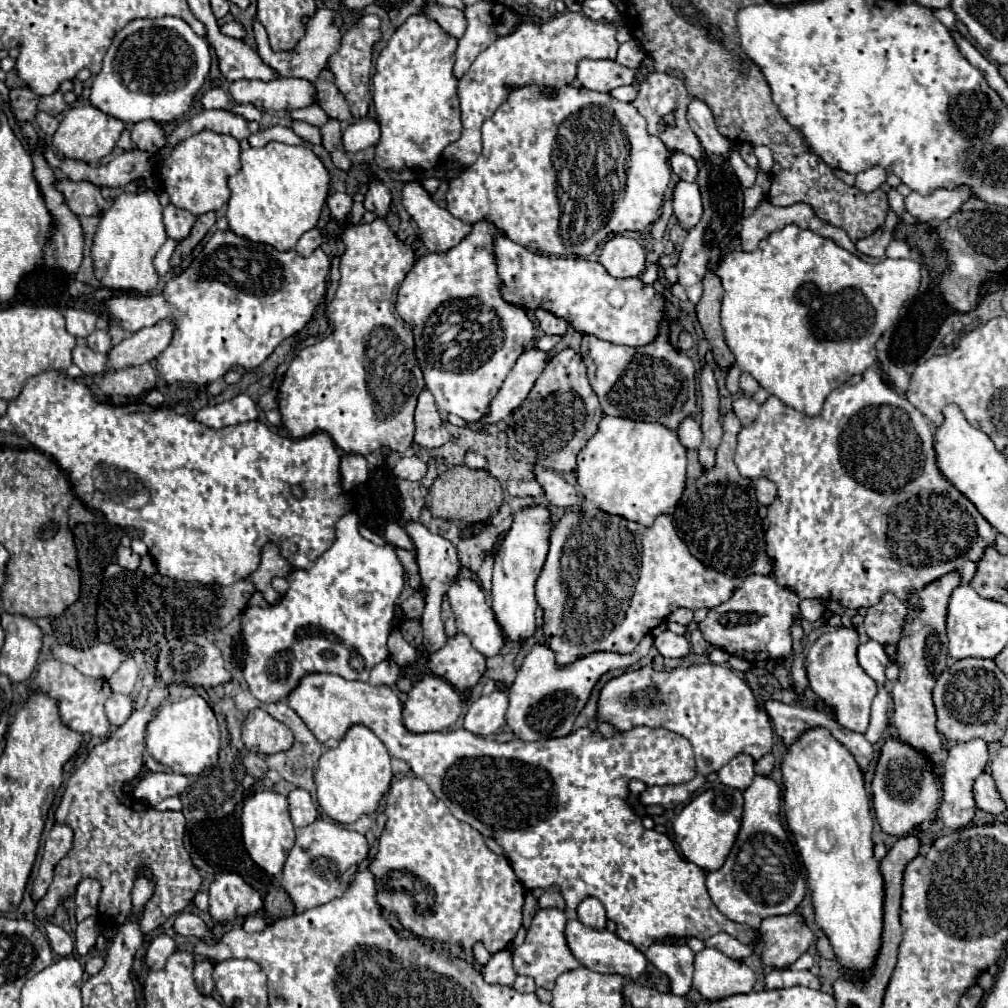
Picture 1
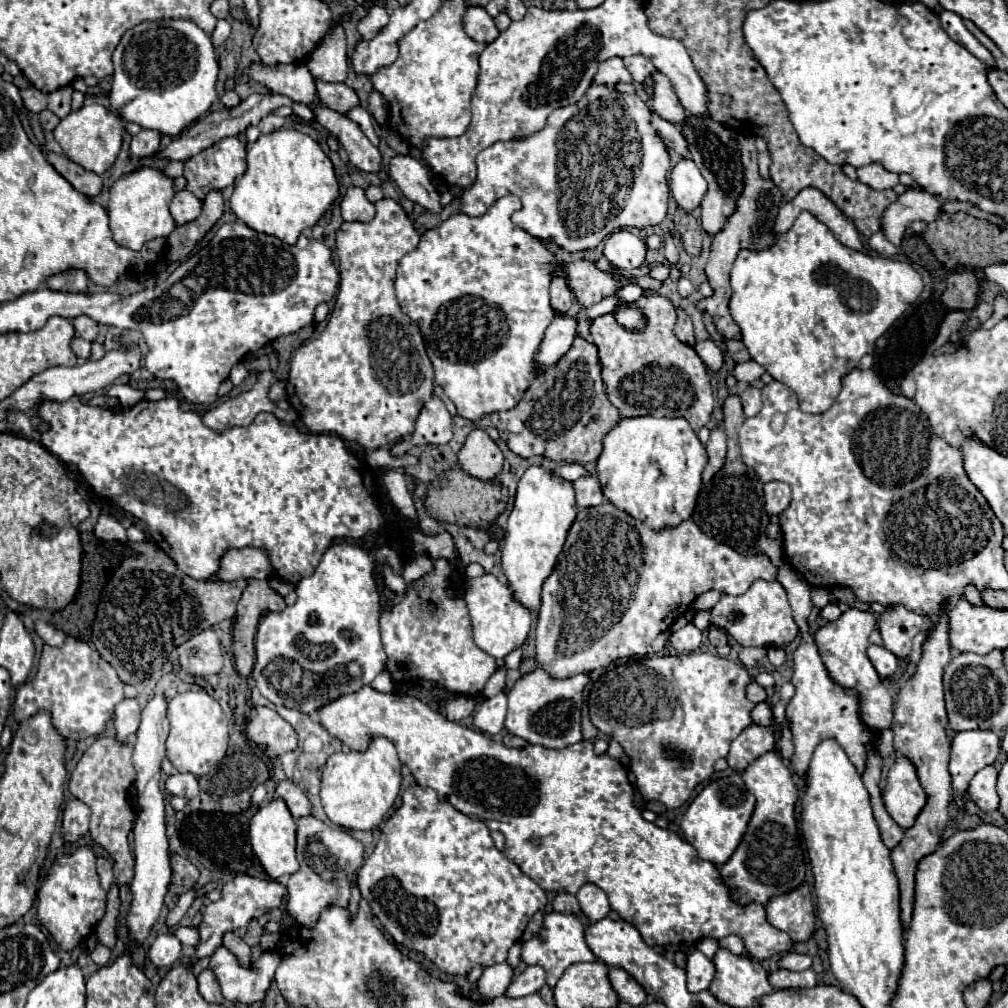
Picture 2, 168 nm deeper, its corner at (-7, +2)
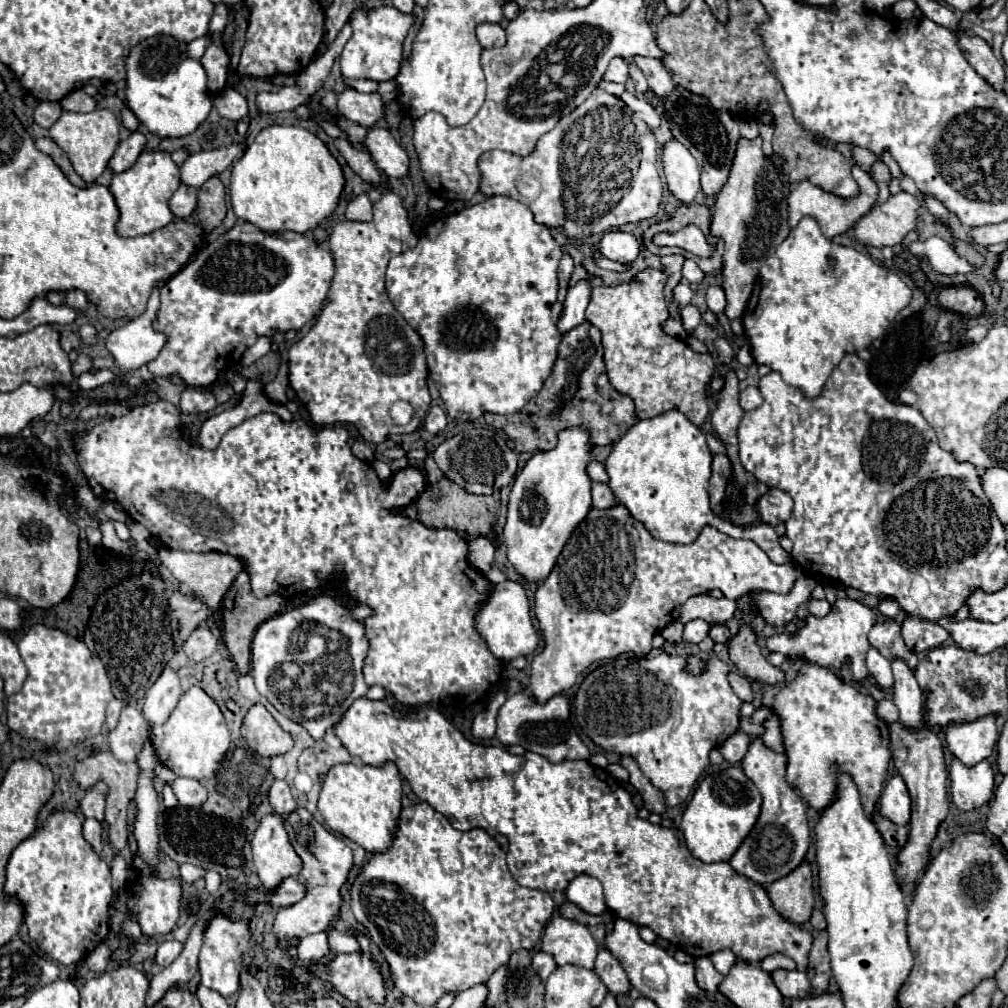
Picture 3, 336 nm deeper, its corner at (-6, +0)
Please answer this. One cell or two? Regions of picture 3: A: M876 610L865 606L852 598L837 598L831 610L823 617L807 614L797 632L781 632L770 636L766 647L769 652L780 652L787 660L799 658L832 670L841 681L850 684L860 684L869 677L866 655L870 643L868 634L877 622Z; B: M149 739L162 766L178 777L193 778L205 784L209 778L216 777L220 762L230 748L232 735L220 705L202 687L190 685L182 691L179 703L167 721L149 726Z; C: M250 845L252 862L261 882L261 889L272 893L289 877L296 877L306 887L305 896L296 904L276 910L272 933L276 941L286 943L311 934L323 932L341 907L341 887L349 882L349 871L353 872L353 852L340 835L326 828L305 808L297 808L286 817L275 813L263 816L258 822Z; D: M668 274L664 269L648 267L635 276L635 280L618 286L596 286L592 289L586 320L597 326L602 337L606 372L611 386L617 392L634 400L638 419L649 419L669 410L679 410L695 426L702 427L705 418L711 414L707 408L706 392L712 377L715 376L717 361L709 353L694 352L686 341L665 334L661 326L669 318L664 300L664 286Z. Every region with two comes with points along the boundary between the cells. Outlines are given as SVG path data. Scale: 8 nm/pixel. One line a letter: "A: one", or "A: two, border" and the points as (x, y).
A: one
B: one
C: two, border (284, 817), (284, 829), (292, 848), (301, 861), (301, 869), (297, 876)
D: one

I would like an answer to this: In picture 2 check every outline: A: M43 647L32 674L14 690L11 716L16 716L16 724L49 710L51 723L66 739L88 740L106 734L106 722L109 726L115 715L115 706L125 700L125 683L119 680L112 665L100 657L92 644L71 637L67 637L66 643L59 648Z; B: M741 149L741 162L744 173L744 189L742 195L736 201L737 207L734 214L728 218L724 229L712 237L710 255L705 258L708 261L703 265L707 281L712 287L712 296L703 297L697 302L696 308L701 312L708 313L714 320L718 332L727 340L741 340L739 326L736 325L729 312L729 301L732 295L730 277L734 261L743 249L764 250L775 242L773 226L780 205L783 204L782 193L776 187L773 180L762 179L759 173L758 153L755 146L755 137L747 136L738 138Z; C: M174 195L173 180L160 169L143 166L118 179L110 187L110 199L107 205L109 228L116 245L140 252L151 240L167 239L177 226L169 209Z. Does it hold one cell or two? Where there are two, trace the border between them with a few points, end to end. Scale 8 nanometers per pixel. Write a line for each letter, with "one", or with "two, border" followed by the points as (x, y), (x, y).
A: one
B: one
C: one

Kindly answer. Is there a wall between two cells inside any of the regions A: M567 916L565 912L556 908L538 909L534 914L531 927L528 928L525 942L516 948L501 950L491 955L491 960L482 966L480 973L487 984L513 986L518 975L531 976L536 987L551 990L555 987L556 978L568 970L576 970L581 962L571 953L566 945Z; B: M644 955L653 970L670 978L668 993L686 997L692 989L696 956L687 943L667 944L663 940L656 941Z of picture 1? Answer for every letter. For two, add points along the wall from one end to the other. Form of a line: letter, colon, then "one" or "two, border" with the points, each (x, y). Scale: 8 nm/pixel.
A: two, border (511, 948), (512, 967), (517, 975)
B: one

